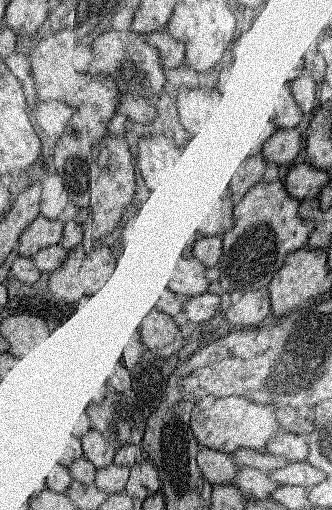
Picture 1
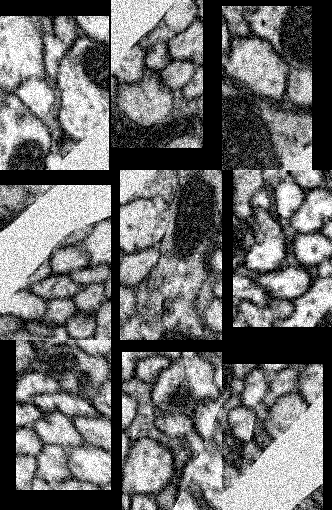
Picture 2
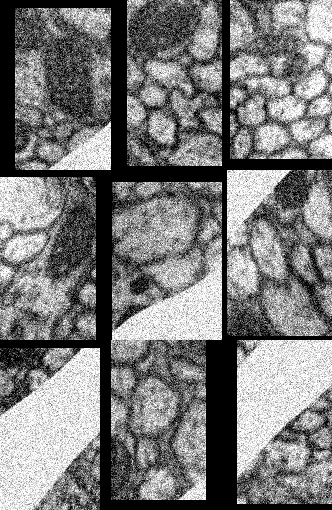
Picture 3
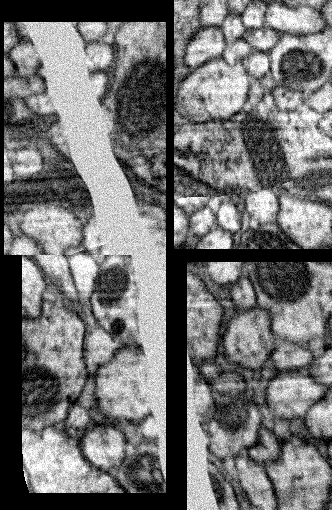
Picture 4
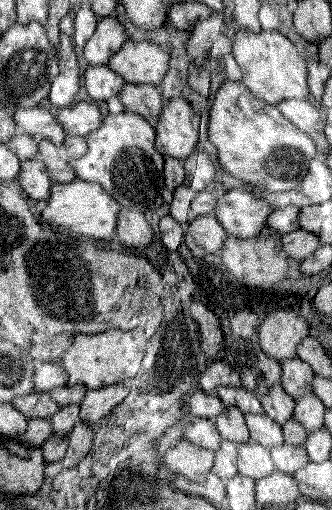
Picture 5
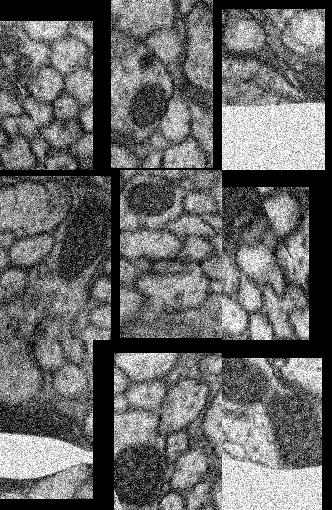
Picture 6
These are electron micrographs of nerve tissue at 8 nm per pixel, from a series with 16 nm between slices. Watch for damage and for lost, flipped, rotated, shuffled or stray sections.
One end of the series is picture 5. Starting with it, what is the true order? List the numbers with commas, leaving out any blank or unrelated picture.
5, 2, 1, 6, 3, 4

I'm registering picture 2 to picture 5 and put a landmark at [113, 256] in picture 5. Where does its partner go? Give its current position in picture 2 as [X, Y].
[287, 116]

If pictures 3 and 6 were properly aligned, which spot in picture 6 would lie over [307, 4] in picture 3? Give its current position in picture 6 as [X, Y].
[28, 493]

